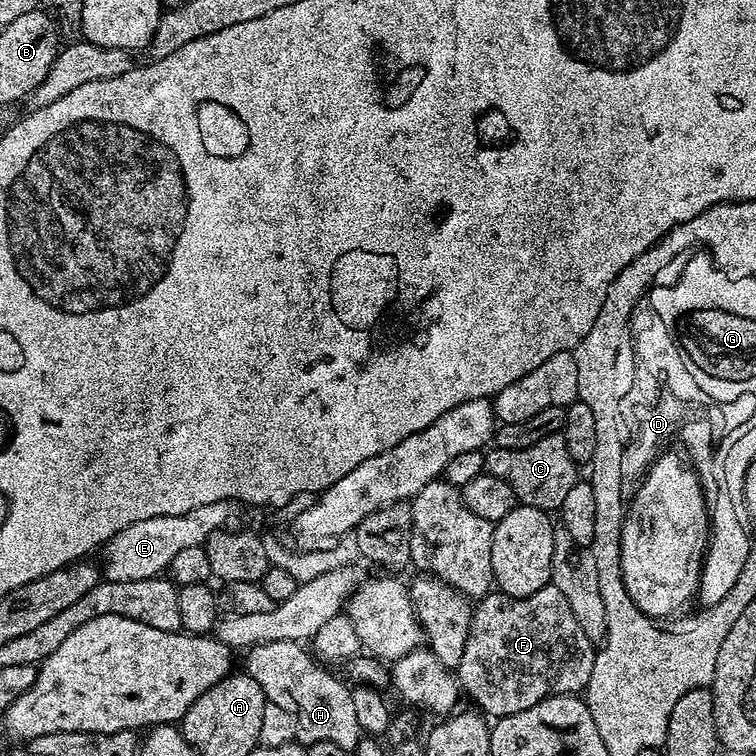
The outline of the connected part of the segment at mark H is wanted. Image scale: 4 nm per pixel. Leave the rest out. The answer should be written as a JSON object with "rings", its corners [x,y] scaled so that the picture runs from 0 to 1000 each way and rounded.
{"rings":[[[380,847],[339,852],[327,858],[324,868],[328,868],[323,873],[328,882],[324,884],[325,893],[347,907],[351,927],[373,934],[373,939],[389,944],[390,983],[406,987],[421,981],[442,981],[442,987],[452,987],[452,992],[470,996],[479,970],[474,960],[474,944],[468,939],[466,910],[454,898],[450,901],[431,885],[422,884],[429,881],[419,877],[414,864],[401,851]]]}

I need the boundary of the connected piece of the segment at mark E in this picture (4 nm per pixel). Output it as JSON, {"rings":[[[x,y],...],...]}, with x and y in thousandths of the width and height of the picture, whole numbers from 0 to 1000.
{"rings":[[[303,663],[278,664],[278,669],[262,669],[257,675],[246,675],[246,680],[229,683],[210,683],[209,685],[192,685],[189,690],[177,690],[177,696],[167,696],[156,706],[151,706],[136,721],[138,746],[135,745],[135,762],[138,767],[151,770],[183,770],[188,765],[212,762],[230,741],[235,728],[251,728],[251,722],[267,722],[280,710],[282,704],[288,704],[303,697],[307,688],[308,668]]]}

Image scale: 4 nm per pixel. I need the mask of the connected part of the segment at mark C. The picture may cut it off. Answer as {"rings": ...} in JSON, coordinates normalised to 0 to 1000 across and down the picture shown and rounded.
{"rings":[[[741,574],[717,579],[717,585],[696,590],[696,595],[647,591],[640,598],[640,622],[653,632],[664,632],[688,667],[706,669],[726,680],[734,679],[743,669],[754,643],[759,643],[765,634],[765,615],[754,606],[754,595],[749,595],[749,585]]]}

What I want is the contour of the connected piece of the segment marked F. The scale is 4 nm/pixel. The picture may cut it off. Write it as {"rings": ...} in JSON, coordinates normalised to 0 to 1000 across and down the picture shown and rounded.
{"rings":[[[730,771],[700,788],[668,788],[652,780],[628,795],[606,898],[618,925],[642,948],[673,947],[712,934],[724,921],[771,917],[790,861],[759,819],[754,796]]]}

